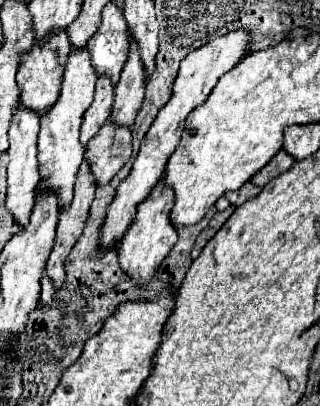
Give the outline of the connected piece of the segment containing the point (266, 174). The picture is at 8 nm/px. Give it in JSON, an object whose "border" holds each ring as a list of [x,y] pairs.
{"border":[[[278,150],[278,154],[258,172],[252,176],[252,184],[256,186],[266,186],[272,178],[280,176],[284,170],[288,170],[294,164],[294,158],[290,154],[286,154],[286,150]]]}

